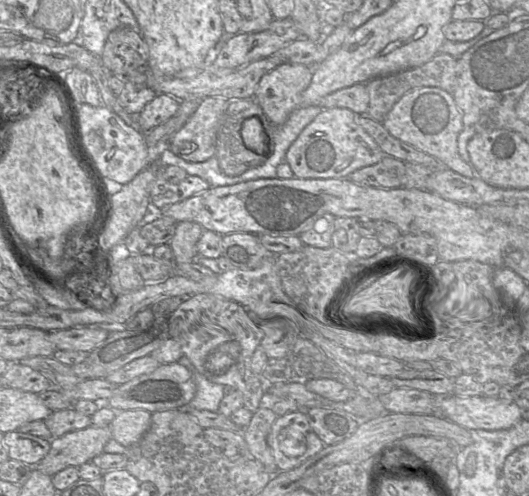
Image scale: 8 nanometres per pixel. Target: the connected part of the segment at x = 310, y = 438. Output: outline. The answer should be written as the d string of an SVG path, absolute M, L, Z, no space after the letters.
M304 410L278 416L272 425L269 445L278 471L298 467L325 447Z

